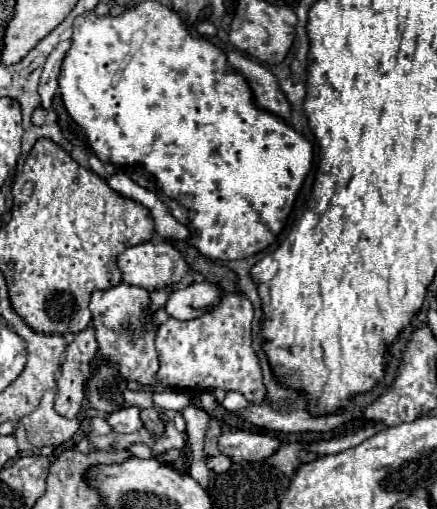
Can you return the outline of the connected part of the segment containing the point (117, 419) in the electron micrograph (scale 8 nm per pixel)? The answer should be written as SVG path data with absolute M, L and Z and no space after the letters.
M124 407L120 411L114 411L110 417L108 417L108 423L114 431L120 431L120 433L134 433L142 427L142 421L140 421L140 407Z

